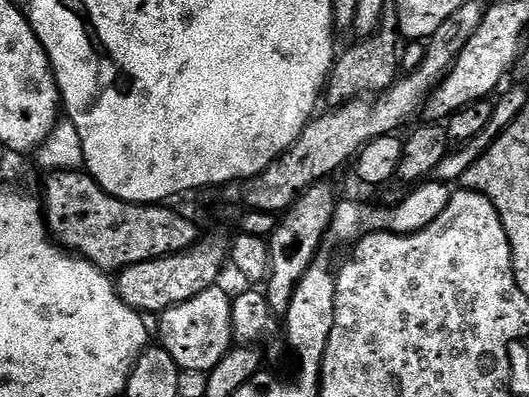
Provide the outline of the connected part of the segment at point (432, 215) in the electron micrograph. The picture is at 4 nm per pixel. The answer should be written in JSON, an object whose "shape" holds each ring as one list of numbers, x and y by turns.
{"shape":[[423,181,416,187,419,188,409,192,396,207,370,207,367,203,354,203,351,199,343,203,342,200,335,208,331,228,327,231,326,246,329,248,337,246,338,243,350,244,372,231,393,231,401,235,410,235,412,231,420,231,433,225,433,221,437,221,437,217,445,213,445,205,449,205,453,194,452,184,447,181]]}

